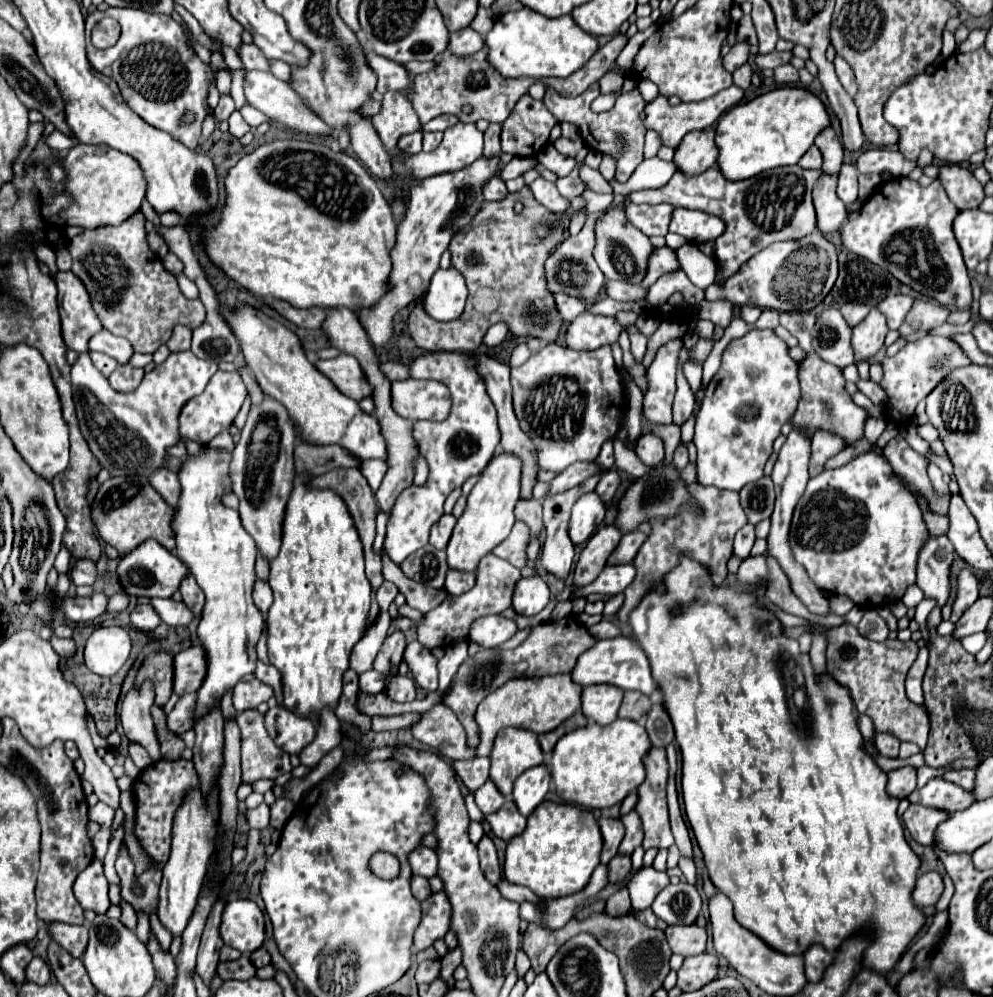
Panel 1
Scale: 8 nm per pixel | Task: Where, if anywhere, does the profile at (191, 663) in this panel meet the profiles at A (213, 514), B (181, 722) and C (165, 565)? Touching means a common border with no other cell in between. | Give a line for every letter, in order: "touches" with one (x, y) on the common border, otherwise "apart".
A: touches (206, 666)
B: touches (189, 692)
C: apart

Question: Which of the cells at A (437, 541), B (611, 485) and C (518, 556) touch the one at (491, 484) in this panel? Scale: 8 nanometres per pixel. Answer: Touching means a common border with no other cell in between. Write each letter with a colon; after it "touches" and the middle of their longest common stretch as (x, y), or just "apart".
A: touches (451, 534)
B: apart
C: touches (506, 537)

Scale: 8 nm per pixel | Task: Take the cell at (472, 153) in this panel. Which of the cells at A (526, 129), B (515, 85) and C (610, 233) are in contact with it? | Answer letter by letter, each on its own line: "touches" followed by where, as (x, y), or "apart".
A: apart
B: touches (465, 122)
C: apart

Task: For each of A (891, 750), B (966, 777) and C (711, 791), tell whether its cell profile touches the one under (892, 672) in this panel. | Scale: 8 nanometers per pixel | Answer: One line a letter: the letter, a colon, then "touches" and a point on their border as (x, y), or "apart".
A: touches (889, 734)
B: apart
C: touches (846, 690)

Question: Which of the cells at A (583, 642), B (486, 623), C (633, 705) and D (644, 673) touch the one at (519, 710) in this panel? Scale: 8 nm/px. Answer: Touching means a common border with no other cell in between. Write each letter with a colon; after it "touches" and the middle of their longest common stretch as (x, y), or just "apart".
A: touches (499, 687)
B: apart
C: apart
D: touches (574, 681)

